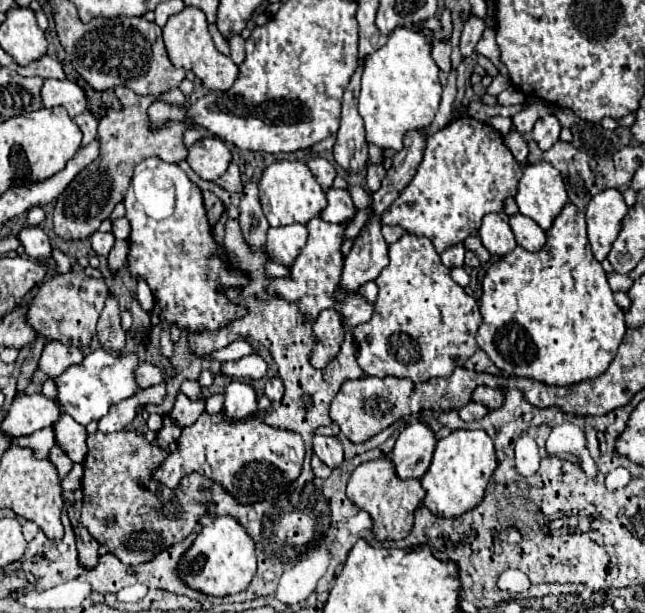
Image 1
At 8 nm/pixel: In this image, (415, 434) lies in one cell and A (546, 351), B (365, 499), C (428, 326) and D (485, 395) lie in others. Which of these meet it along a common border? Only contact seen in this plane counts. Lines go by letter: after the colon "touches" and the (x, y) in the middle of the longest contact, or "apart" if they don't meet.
A: apart
B: touches (396, 473)
C: apart
D: apart

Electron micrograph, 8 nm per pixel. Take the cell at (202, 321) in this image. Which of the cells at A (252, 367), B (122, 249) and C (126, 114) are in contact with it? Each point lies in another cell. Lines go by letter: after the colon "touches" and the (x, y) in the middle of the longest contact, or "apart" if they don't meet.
A: apart
B: touches (128, 252)
C: touches (138, 163)

